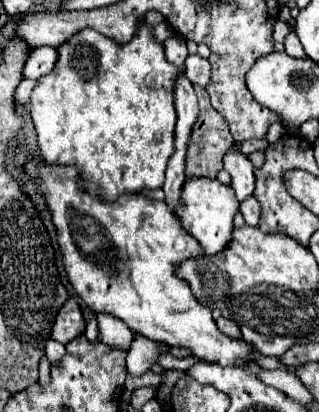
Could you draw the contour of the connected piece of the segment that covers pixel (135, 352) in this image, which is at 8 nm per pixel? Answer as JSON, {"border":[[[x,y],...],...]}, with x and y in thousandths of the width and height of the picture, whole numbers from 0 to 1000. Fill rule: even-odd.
{"border":[[[429,816],[411,830],[404,859],[398,859],[398,913],[442,913],[455,908],[492,874],[492,854],[505,850],[530,850],[517,835],[480,830],[455,816]]]}

